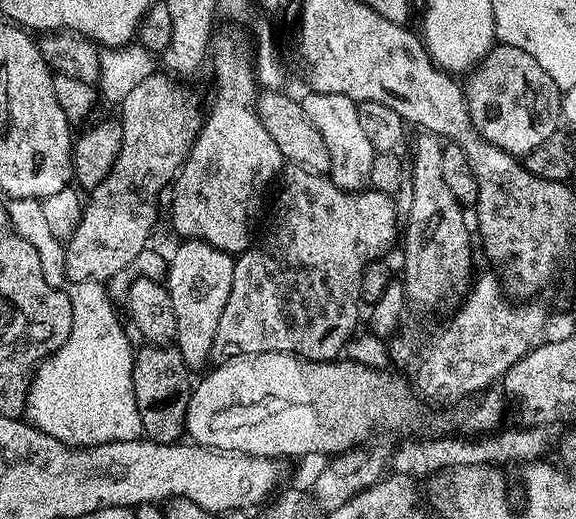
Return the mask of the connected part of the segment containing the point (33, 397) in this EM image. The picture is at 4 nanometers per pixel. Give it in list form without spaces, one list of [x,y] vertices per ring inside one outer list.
[[[100,282],[68,284],[69,336],[50,359],[38,365],[25,395],[24,418],[43,433],[65,443],[73,443],[76,435],[84,433],[85,427],[138,426],[129,380],[134,352],[129,351],[129,339],[97,283]]]

